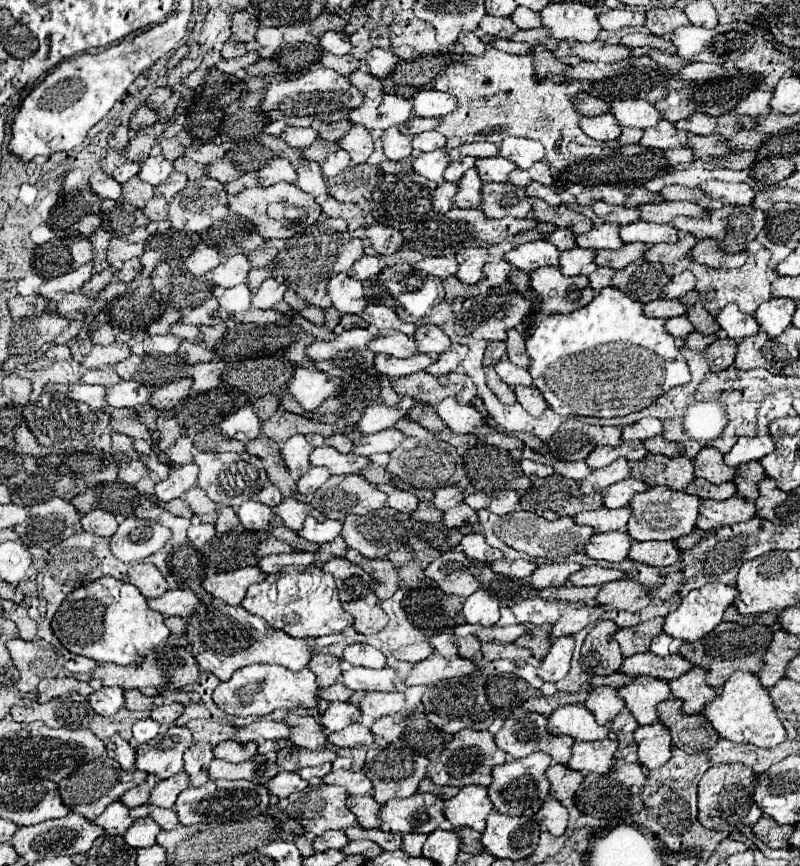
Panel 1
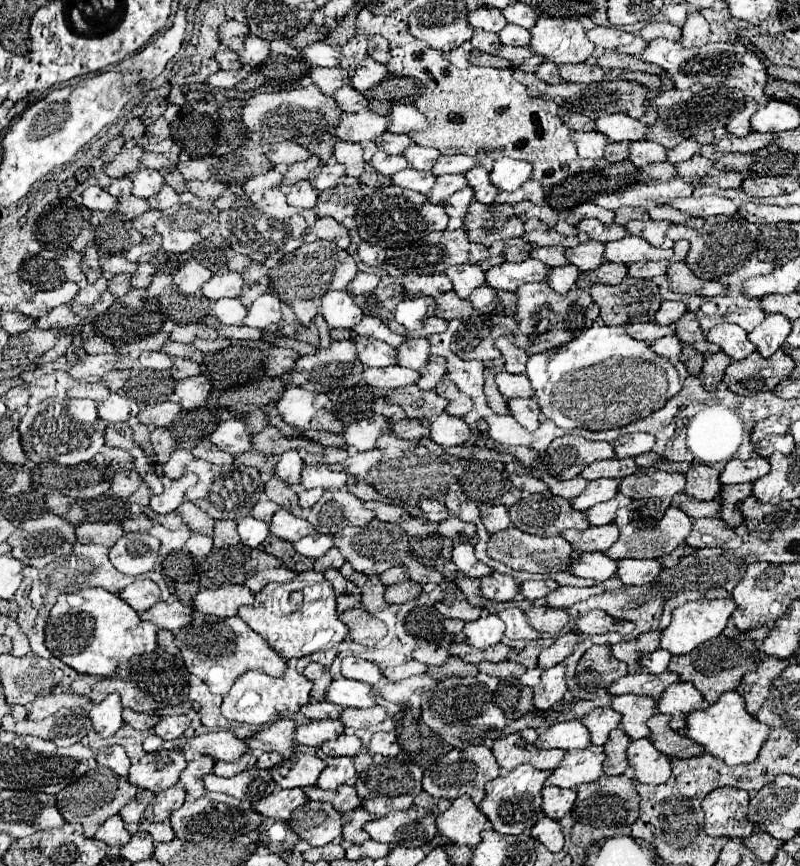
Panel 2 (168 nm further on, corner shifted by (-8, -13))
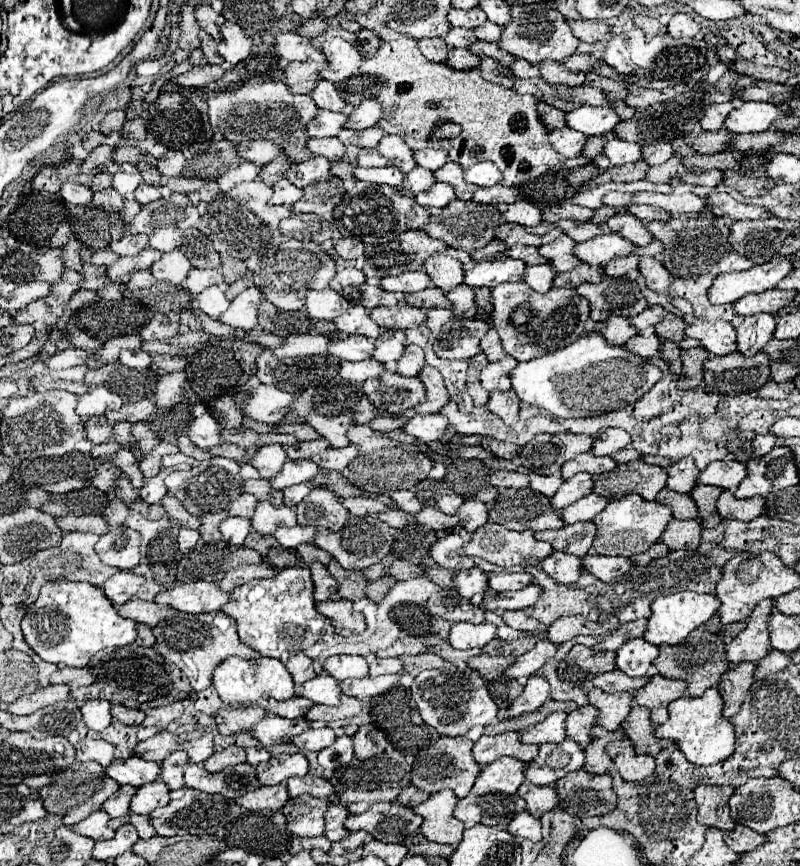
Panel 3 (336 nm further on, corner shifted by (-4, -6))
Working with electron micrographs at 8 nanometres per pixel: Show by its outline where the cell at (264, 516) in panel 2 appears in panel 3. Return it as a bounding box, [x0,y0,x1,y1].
[227,494,257,518]

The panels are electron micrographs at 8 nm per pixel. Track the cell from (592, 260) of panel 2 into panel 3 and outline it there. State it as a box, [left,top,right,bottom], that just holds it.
[539,234,579,272]

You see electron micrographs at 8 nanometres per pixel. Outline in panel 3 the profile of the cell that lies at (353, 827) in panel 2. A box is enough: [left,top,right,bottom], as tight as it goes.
[325,806,349,842]

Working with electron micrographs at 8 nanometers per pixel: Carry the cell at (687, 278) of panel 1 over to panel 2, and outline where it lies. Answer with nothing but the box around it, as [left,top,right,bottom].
[655,301,687,325]

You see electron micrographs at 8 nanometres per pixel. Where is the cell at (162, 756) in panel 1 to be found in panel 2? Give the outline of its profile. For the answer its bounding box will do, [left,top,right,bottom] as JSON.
[127,749,187,793]

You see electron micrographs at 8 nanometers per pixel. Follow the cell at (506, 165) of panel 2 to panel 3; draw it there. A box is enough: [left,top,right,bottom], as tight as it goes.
[465,162,503,188]

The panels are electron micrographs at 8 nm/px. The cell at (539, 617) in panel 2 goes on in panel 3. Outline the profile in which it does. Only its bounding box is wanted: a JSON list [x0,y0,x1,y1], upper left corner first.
[501,610,539,632]

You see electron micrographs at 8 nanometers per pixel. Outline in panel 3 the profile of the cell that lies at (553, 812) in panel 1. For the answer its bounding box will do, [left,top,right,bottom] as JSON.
[507,812,541,842]

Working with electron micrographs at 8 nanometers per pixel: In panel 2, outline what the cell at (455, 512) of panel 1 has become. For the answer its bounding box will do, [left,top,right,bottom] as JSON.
[437,517,477,541]

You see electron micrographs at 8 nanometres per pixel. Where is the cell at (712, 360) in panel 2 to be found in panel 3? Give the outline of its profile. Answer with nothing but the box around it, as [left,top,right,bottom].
[677,348,709,388]

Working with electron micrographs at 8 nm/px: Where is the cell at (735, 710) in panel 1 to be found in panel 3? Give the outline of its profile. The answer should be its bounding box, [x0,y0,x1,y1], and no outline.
[655,688,735,766]

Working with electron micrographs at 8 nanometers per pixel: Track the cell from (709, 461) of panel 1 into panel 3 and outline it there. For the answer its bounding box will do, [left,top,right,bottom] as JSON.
[667,458,699,494]

